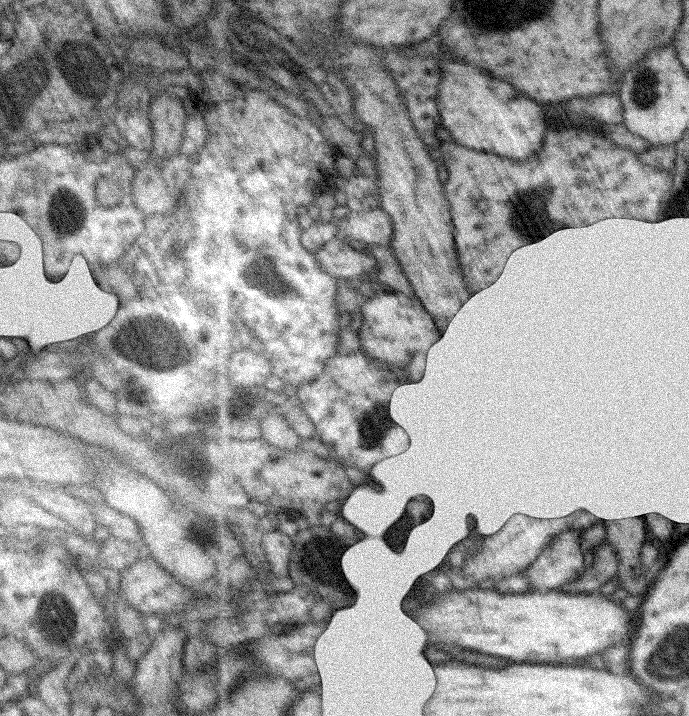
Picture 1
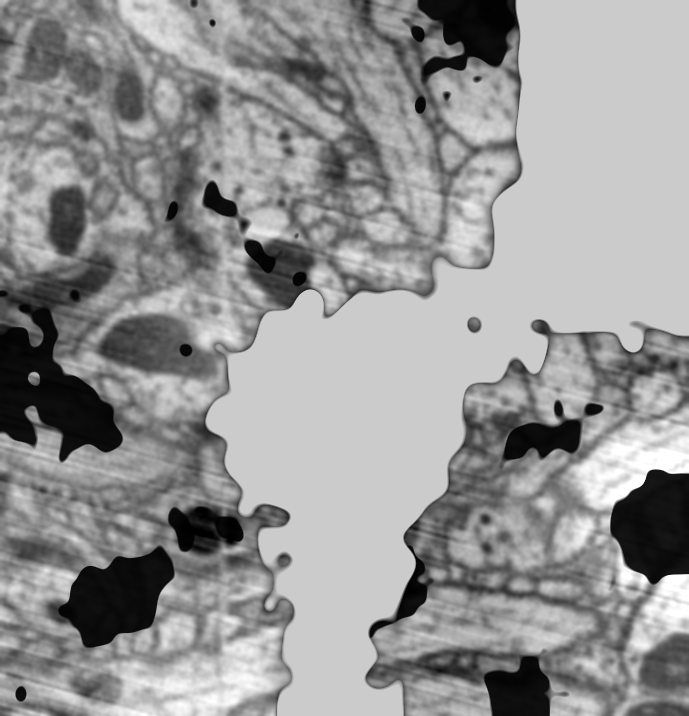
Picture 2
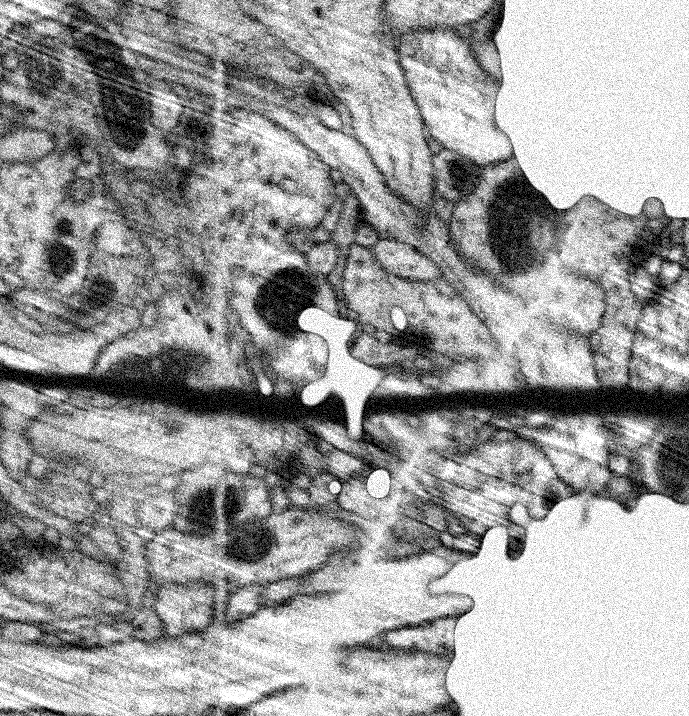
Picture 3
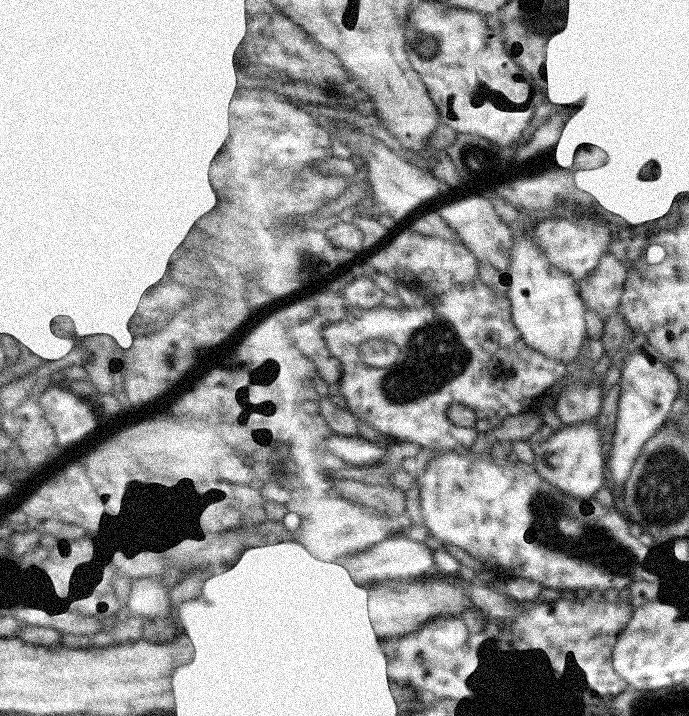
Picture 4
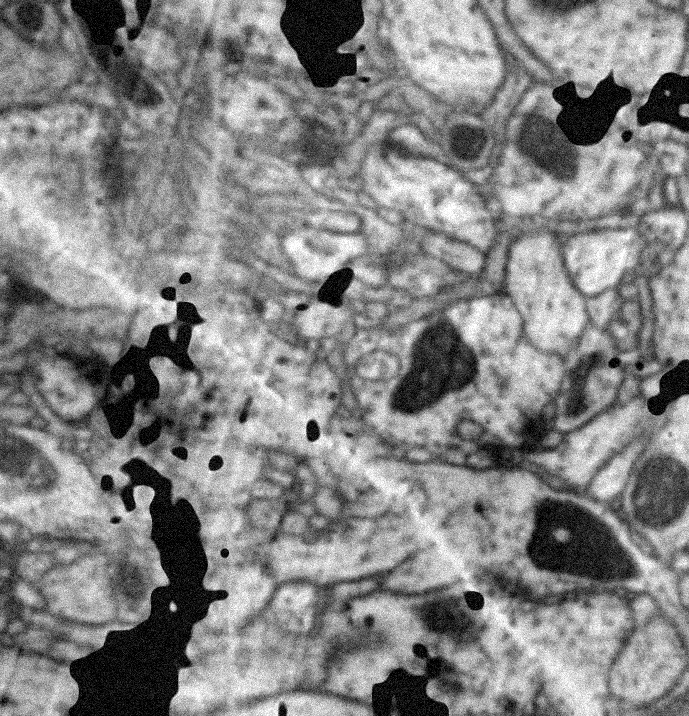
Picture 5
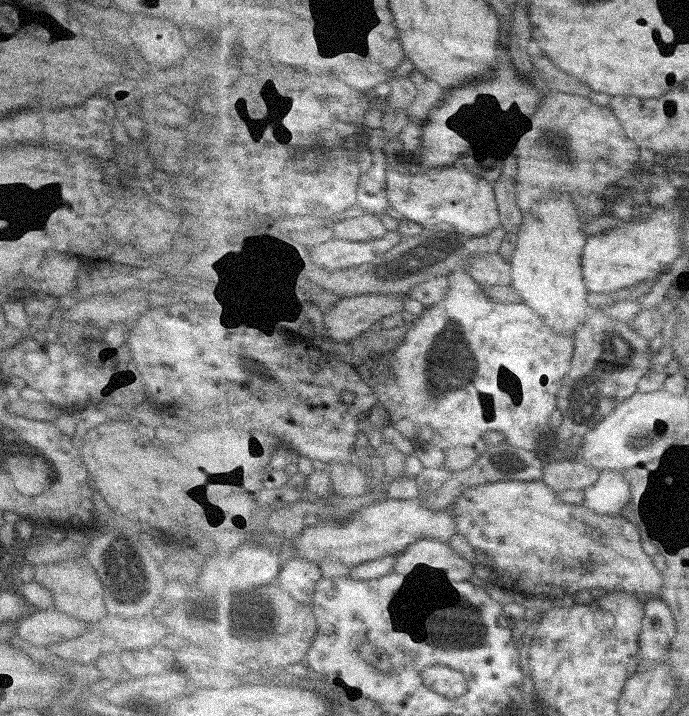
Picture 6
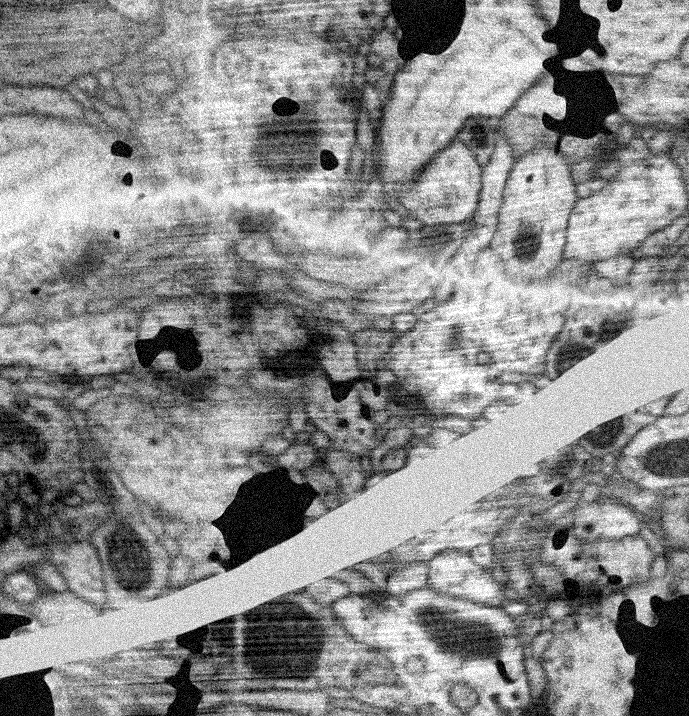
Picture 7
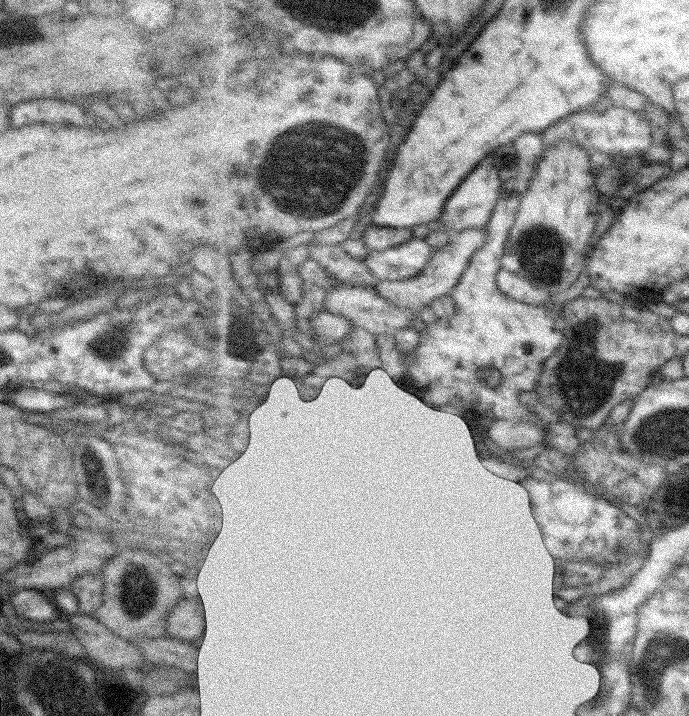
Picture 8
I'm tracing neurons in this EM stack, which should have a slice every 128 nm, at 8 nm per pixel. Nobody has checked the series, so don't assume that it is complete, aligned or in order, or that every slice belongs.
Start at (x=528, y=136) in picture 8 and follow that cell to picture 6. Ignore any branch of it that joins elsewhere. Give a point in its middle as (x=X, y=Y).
(x=470, y=366)

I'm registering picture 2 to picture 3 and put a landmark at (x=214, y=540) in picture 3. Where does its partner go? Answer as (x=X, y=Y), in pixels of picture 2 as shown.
(x=217, y=555)

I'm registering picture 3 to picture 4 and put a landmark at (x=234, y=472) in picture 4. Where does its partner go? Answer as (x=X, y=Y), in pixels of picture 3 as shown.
(x=242, y=456)

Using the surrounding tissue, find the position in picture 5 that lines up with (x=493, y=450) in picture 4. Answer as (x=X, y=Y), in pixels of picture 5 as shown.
(x=492, y=461)

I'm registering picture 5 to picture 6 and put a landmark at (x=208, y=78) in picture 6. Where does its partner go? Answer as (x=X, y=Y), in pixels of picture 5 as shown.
(x=200, y=71)

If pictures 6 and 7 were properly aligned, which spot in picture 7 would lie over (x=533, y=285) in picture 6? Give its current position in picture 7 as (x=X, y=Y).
(x=516, y=269)

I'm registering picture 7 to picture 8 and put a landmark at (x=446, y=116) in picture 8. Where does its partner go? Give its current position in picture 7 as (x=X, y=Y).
(x=424, y=83)

